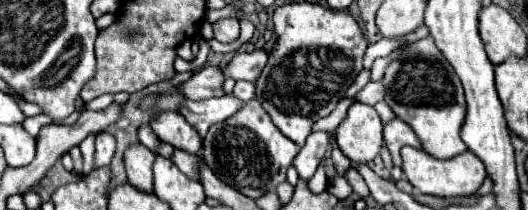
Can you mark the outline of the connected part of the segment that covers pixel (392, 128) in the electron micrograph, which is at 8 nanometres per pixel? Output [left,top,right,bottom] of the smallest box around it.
[384,119,422,167]

